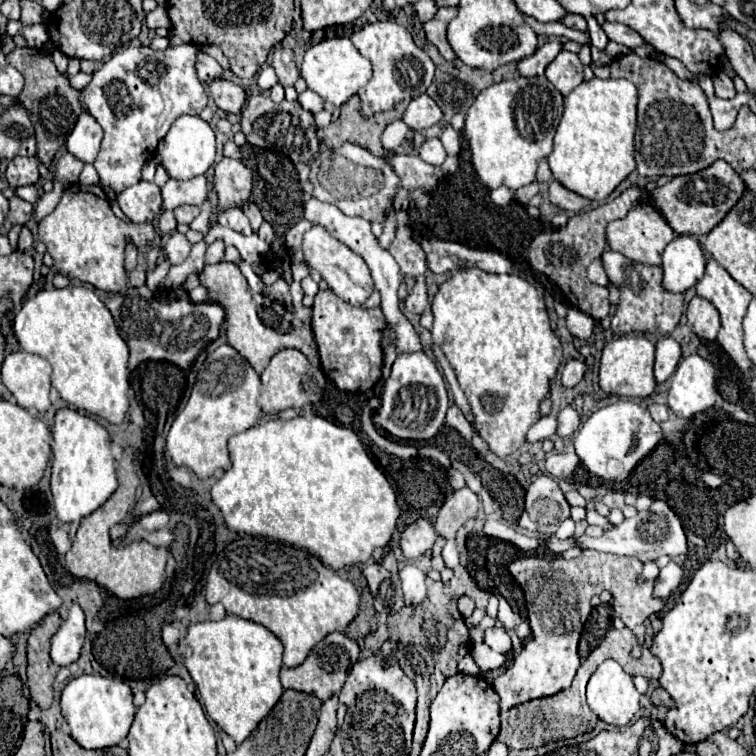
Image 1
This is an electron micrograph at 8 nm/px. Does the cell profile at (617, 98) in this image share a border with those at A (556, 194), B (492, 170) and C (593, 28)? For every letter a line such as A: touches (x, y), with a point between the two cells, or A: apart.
A: touches (573, 191)
B: touches (557, 128)
C: apart

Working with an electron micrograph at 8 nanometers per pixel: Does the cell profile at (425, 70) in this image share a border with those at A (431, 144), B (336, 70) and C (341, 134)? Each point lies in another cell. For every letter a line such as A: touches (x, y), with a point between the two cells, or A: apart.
A: apart
B: touches (359, 51)
C: touches (362, 112)

